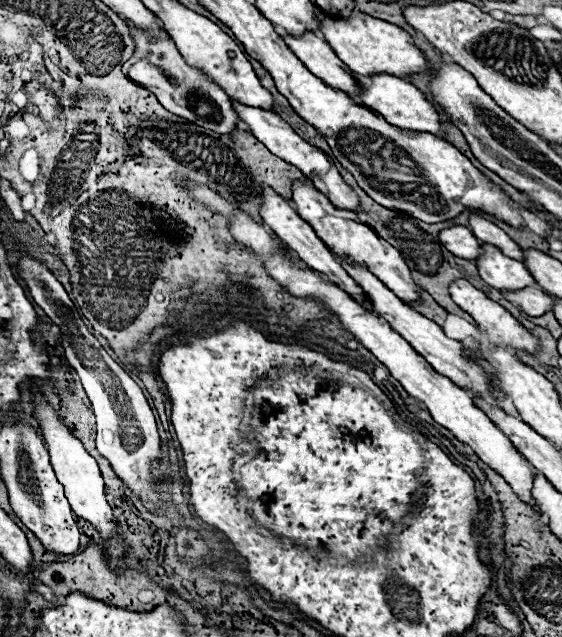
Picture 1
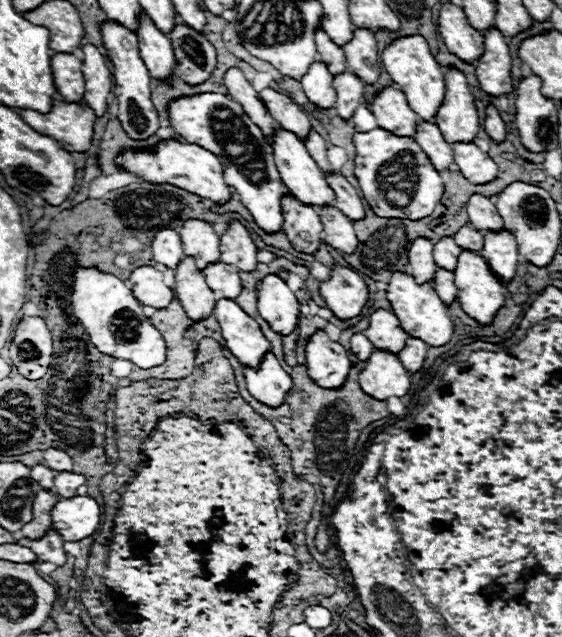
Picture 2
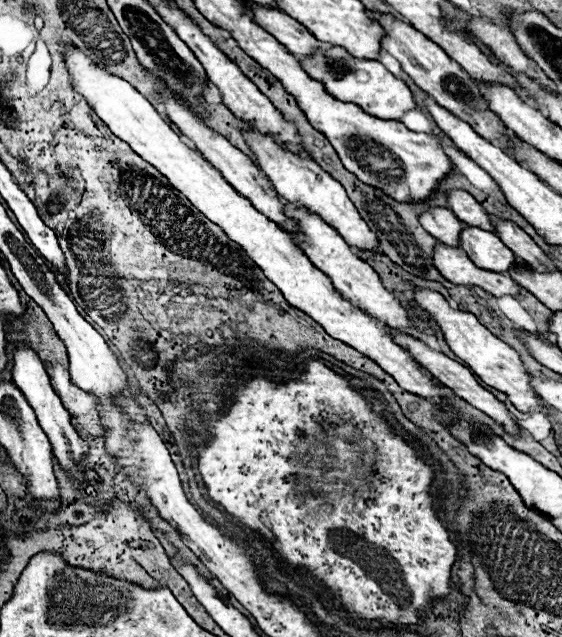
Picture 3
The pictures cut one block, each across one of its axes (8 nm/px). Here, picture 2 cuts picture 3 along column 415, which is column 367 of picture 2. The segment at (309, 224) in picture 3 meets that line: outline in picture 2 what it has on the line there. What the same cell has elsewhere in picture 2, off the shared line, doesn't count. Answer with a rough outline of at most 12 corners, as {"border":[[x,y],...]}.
{"border":[[378,308],[364,330],[376,348],[398,354],[406,332],[398,316]]}

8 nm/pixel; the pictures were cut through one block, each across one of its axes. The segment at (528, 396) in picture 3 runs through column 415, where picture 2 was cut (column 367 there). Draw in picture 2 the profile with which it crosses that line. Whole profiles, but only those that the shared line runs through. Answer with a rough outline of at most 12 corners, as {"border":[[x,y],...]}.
{"border":[[336,264],[320,282],[334,316],[358,316],[368,302],[364,278]]}

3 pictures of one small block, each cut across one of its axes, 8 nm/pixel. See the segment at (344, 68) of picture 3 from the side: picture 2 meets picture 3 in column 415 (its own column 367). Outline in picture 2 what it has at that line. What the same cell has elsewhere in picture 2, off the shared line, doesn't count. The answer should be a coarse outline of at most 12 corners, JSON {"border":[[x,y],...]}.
{"border":[[388,86],[364,106],[380,128],[414,136],[418,116]]}

